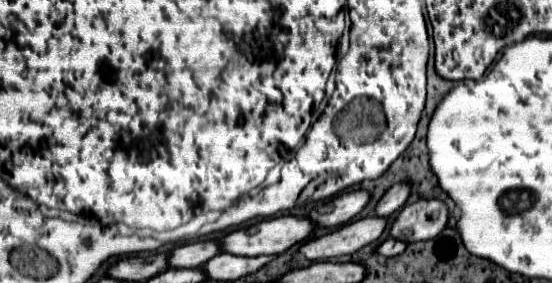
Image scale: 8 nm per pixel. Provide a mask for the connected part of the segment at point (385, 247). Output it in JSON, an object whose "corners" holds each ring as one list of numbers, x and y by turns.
{"corners":[[388,238,384,244,378,246,378,254,382,256,398,256,406,250,408,242,400,242,400,240,394,240,394,238]]}

